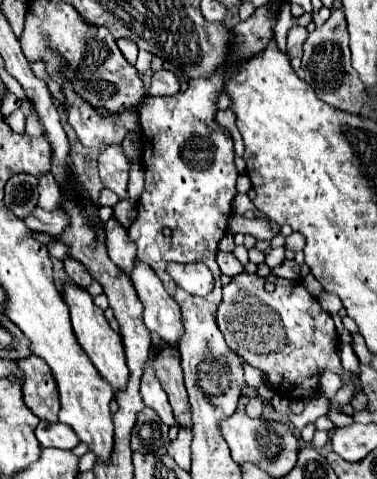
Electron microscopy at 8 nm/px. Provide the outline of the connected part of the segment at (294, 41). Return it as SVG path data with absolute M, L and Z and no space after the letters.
M293 26L287 37L287 54L290 58L302 56L302 46L307 38L308 32L305 27Z

